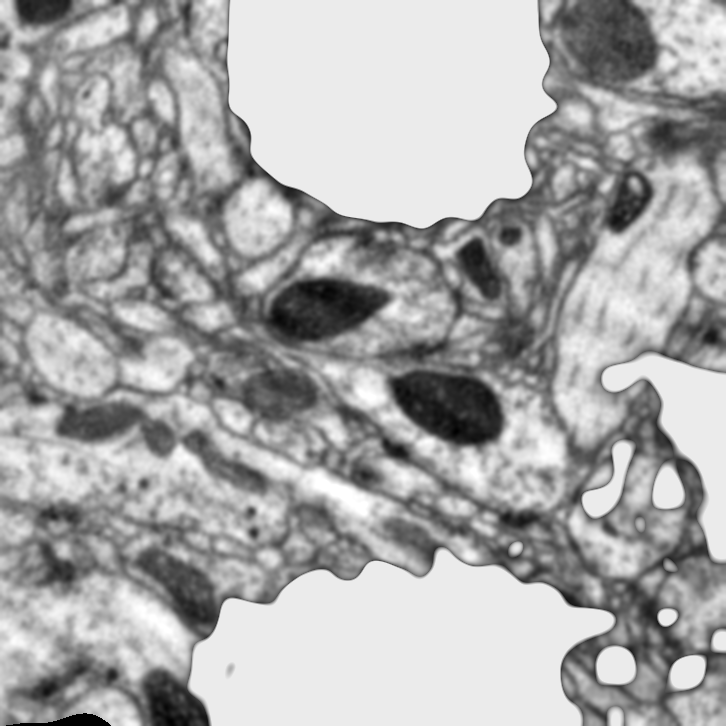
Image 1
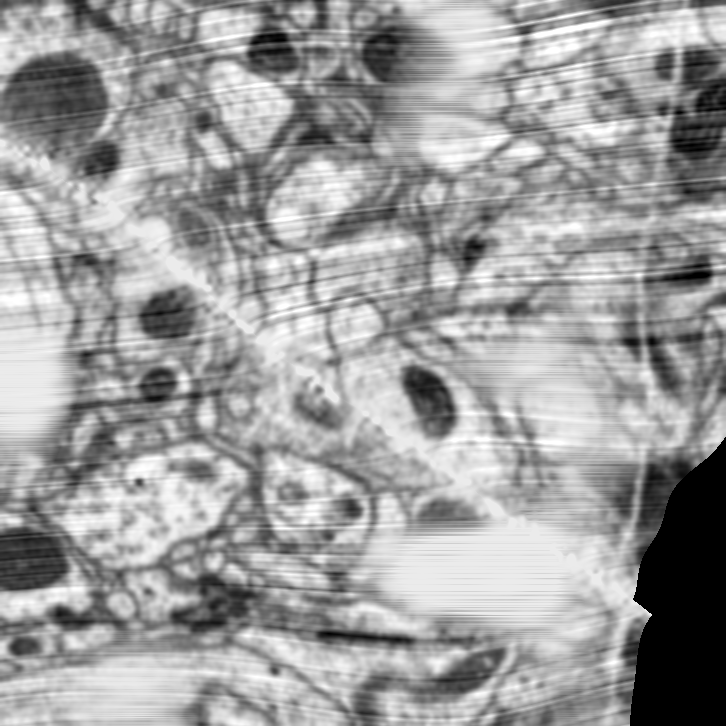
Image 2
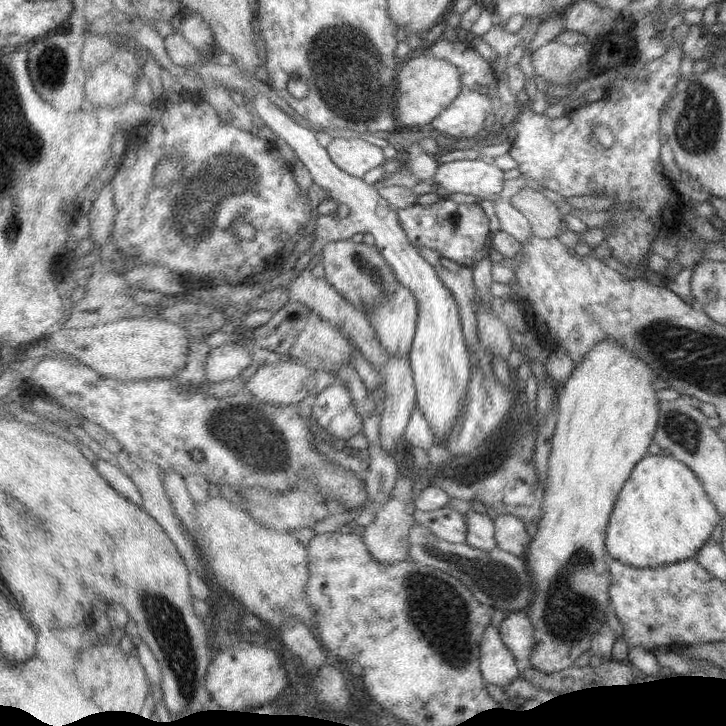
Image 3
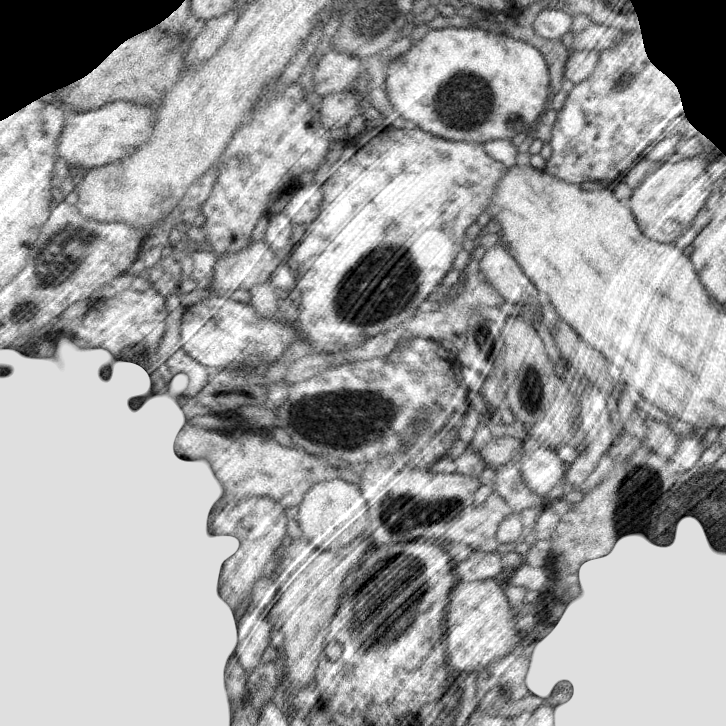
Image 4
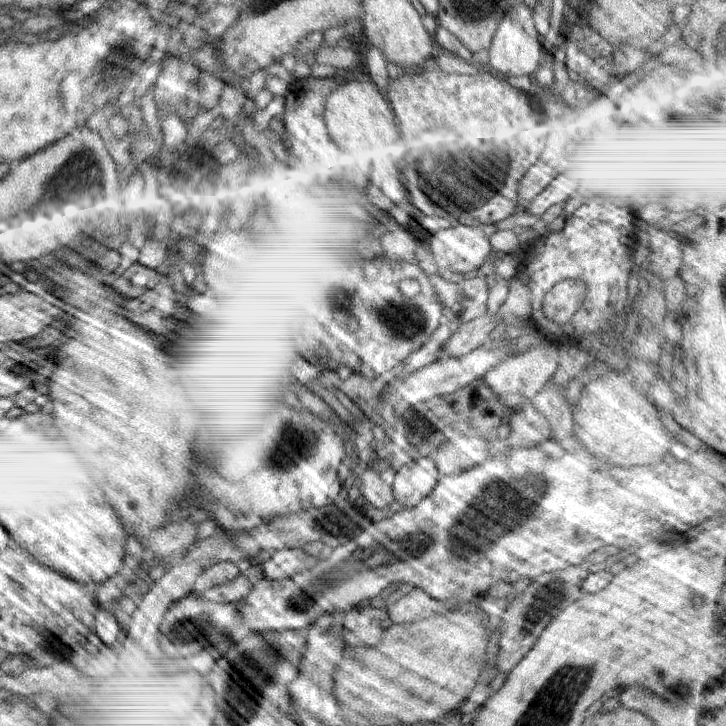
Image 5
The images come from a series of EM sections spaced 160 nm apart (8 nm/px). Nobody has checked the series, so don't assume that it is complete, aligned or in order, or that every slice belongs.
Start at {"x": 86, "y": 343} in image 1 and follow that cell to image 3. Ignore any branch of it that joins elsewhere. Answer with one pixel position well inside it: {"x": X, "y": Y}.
{"x": 133, "y": 349}

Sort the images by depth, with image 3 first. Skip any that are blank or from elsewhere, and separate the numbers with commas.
3, 5, 1, 4, 2

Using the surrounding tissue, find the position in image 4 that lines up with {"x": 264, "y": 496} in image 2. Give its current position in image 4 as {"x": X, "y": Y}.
{"x": 296, "y": 320}

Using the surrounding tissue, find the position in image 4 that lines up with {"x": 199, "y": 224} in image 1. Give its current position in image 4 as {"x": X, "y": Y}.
{"x": 282, "y": 553}

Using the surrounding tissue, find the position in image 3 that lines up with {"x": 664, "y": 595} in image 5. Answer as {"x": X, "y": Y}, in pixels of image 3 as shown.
{"x": 37, "y": 483}

